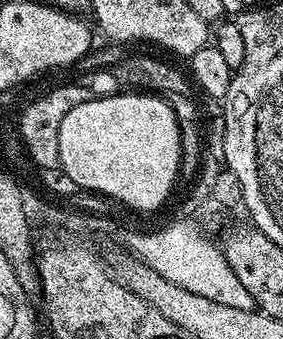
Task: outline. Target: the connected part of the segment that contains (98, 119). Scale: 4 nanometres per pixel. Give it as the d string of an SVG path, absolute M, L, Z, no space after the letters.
M110 93L106 97L91 97L64 117L64 125L60 125L61 169L82 191L87 187L102 187L102 191L114 191L114 195L130 199L138 207L154 207L166 195L170 179L174 179L174 159L178 159L180 150L178 135L174 135L174 119L170 119L170 106L165 98L154 93Z

